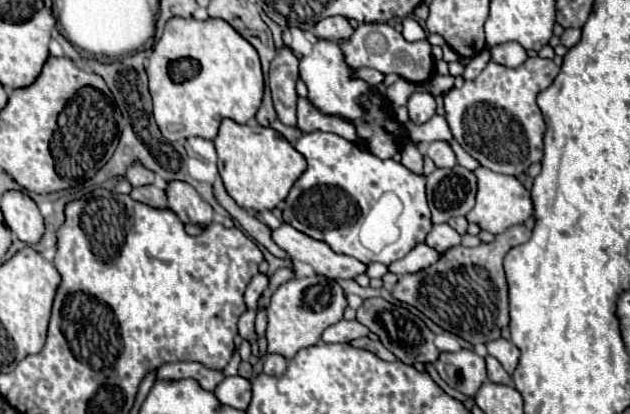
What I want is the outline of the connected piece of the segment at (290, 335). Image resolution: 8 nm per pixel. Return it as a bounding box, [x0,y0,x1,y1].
[266,275,346,359]

